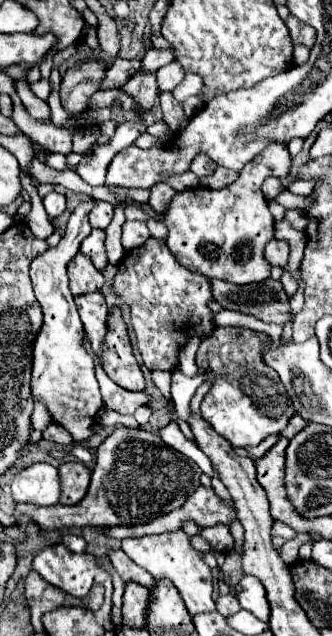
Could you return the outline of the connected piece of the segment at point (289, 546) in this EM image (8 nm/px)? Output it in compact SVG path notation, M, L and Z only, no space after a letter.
M296 534L292 540L288 540L288 542L282 546L282 550L280 550L282 560L284 560L284 562L294 562L294 560L298 558L300 546L306 544L306 542L312 542L312 538L310 538L308 534Z

